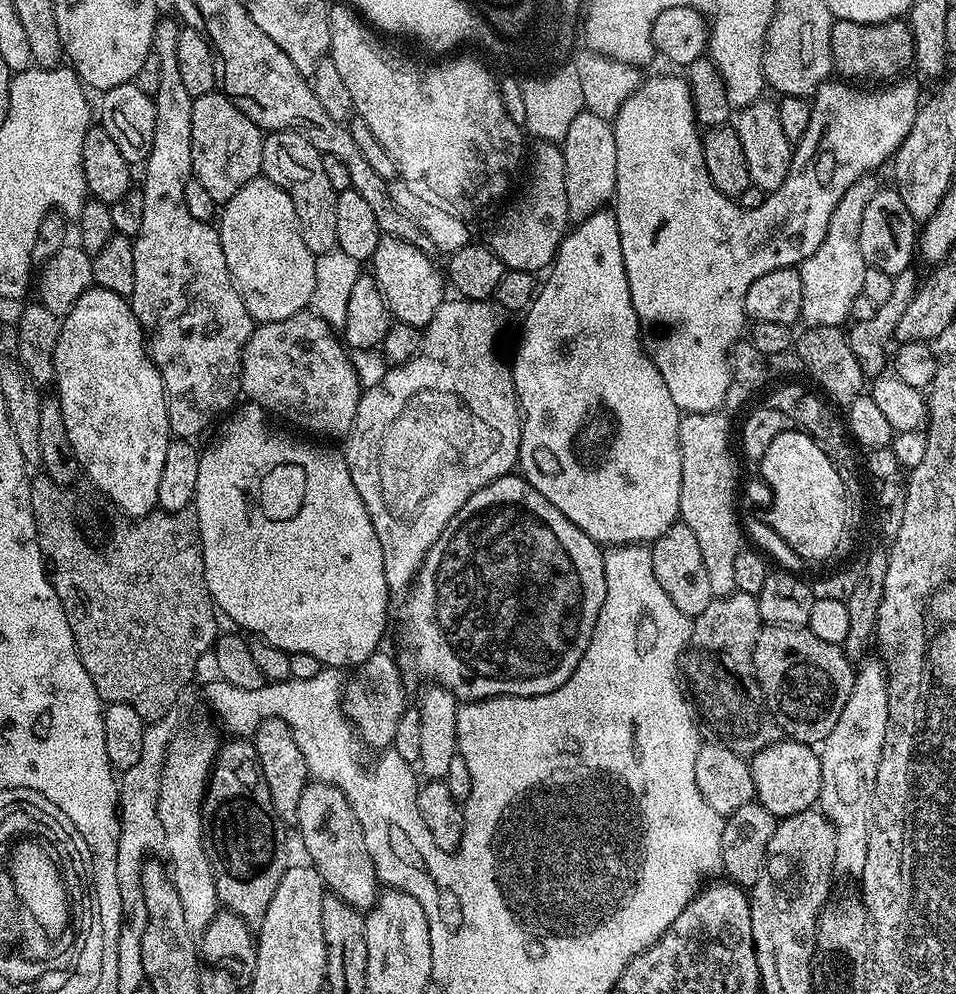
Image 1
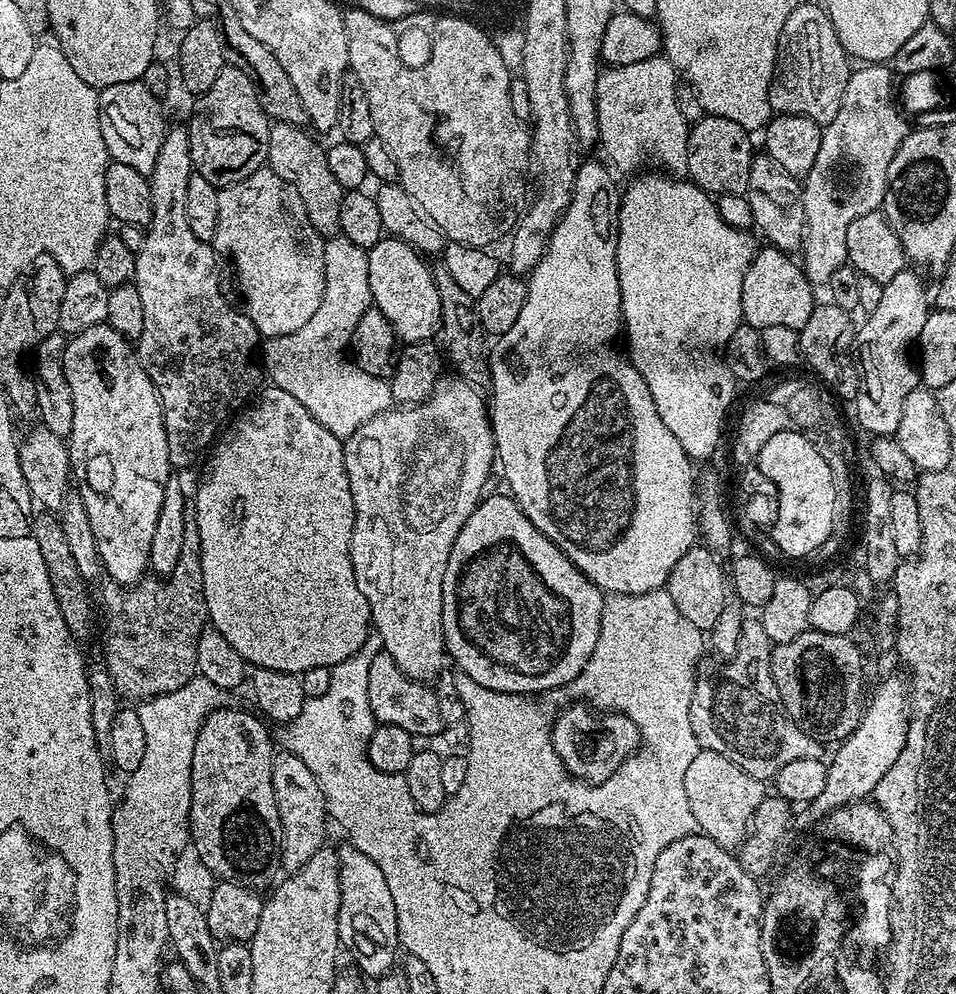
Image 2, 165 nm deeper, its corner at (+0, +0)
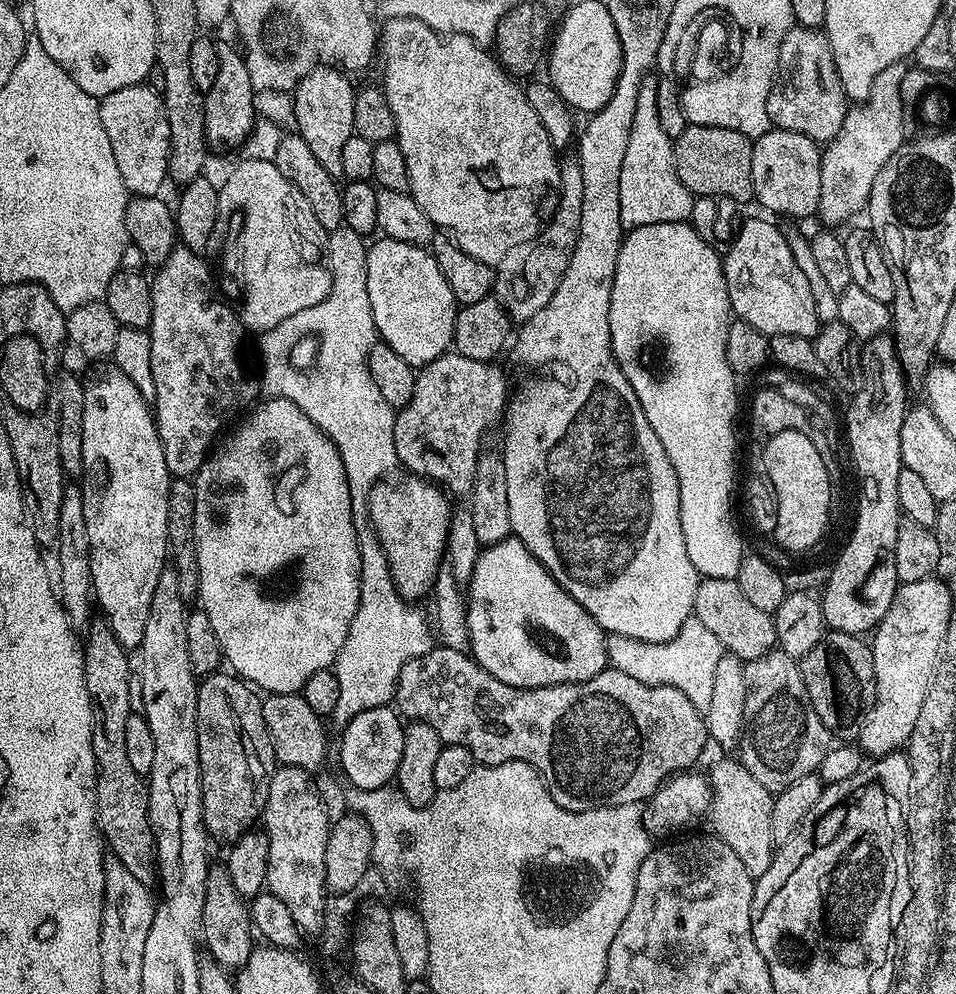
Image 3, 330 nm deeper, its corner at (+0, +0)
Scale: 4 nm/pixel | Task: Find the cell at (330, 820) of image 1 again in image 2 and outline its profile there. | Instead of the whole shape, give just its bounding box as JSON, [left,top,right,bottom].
[336,842,401,978]

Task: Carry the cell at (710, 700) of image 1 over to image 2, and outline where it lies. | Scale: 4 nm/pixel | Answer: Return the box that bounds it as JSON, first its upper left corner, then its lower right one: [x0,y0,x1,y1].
[690,622,822,782]

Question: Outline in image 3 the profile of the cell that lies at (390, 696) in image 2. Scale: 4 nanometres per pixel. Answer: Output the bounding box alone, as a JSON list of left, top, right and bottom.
[394,646,710,812]

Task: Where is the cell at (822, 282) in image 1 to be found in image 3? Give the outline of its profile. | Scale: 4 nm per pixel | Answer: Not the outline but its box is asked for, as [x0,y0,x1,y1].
[818,62,909,226]

